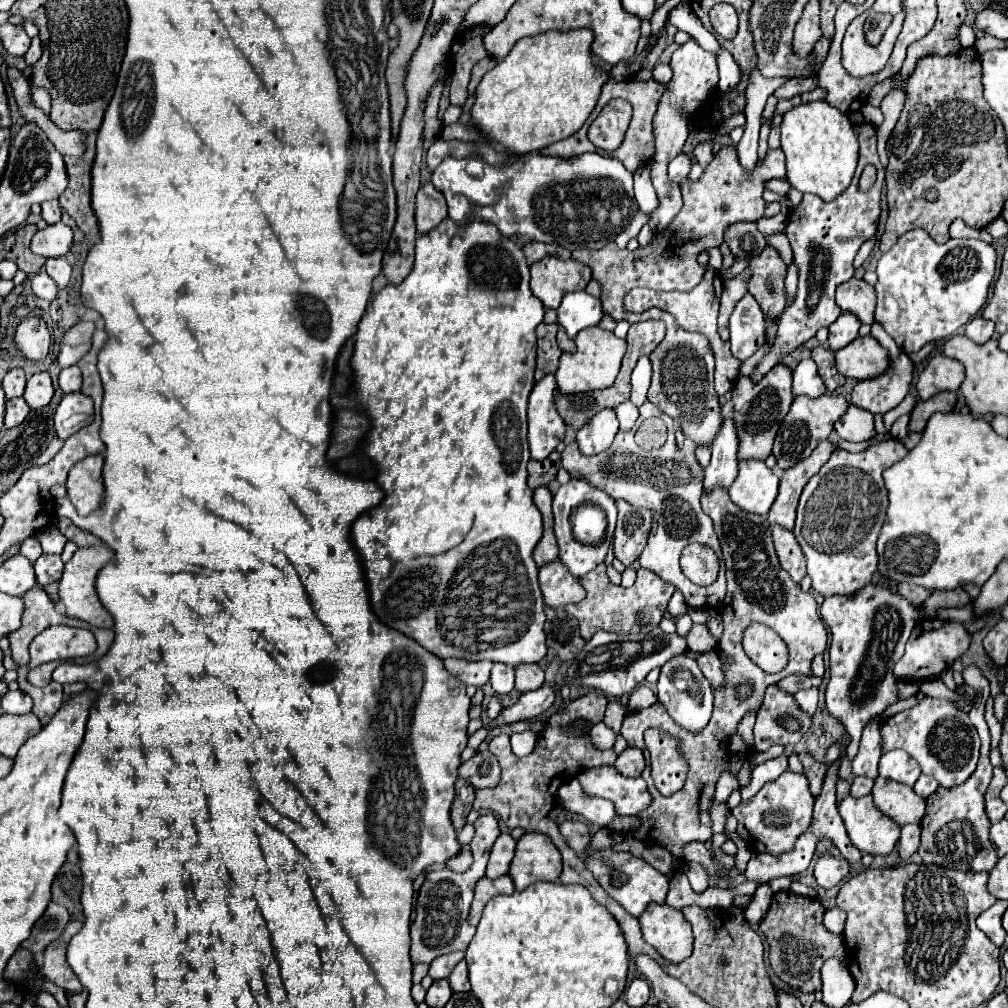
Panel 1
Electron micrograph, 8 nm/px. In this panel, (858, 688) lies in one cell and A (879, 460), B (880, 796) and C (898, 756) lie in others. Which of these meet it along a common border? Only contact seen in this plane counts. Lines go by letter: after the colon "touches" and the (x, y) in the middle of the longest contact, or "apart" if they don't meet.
A: touches (851, 593)
B: apart
C: apart

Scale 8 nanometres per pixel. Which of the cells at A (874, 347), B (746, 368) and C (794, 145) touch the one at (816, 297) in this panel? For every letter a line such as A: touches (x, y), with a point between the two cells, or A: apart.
A: apart
B: touches (759, 362)
C: touches (851, 179)

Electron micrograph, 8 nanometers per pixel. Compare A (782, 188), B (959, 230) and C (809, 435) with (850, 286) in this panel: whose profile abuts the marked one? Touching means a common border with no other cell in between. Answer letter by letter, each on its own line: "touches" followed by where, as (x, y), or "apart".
A: apart
B: apart
C: apart

